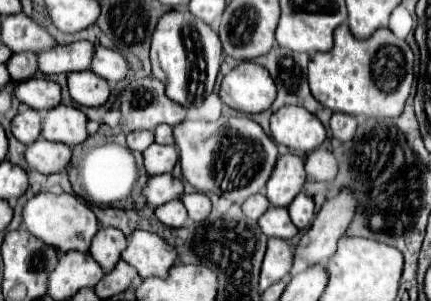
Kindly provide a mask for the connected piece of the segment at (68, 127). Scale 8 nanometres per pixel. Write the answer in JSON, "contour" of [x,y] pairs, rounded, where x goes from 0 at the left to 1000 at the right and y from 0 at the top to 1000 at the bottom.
{"contour":[[[130,352],[107,372],[97,399],[97,452],[121,472],[144,472],[153,485],[190,478],[204,458],[200,379],[172,352]]]}

